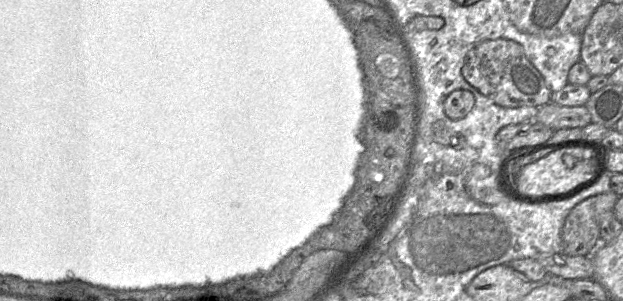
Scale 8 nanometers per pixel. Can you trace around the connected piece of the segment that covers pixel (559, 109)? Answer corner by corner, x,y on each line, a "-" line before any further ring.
549,102
539,108
533,121
557,131
564,128
583,128
591,123
591,115
585,105
561,106

